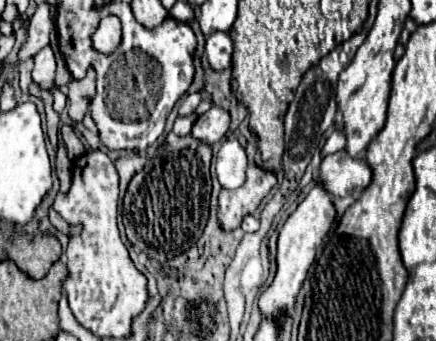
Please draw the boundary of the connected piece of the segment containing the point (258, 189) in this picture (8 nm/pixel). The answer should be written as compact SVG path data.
M258 166L248 168L246 182L236 190L222 190L218 196L218 220L222 228L234 230L240 226L246 214L252 214L262 198L276 184L276 176Z

